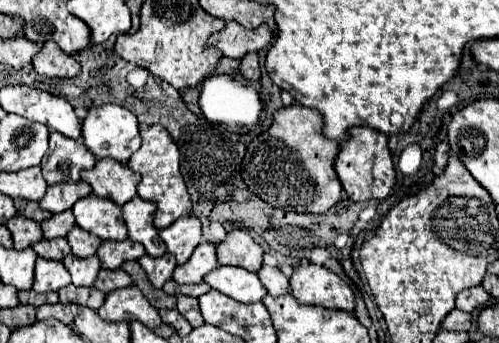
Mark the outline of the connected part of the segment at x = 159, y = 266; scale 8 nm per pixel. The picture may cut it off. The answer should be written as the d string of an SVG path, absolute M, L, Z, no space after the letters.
M165 253L163 257L143 255L143 257L139 259L139 265L145 269L149 281L151 281L153 287L157 287L157 289L161 289L167 281L171 281L173 269L177 267L175 257L173 257L171 253Z

